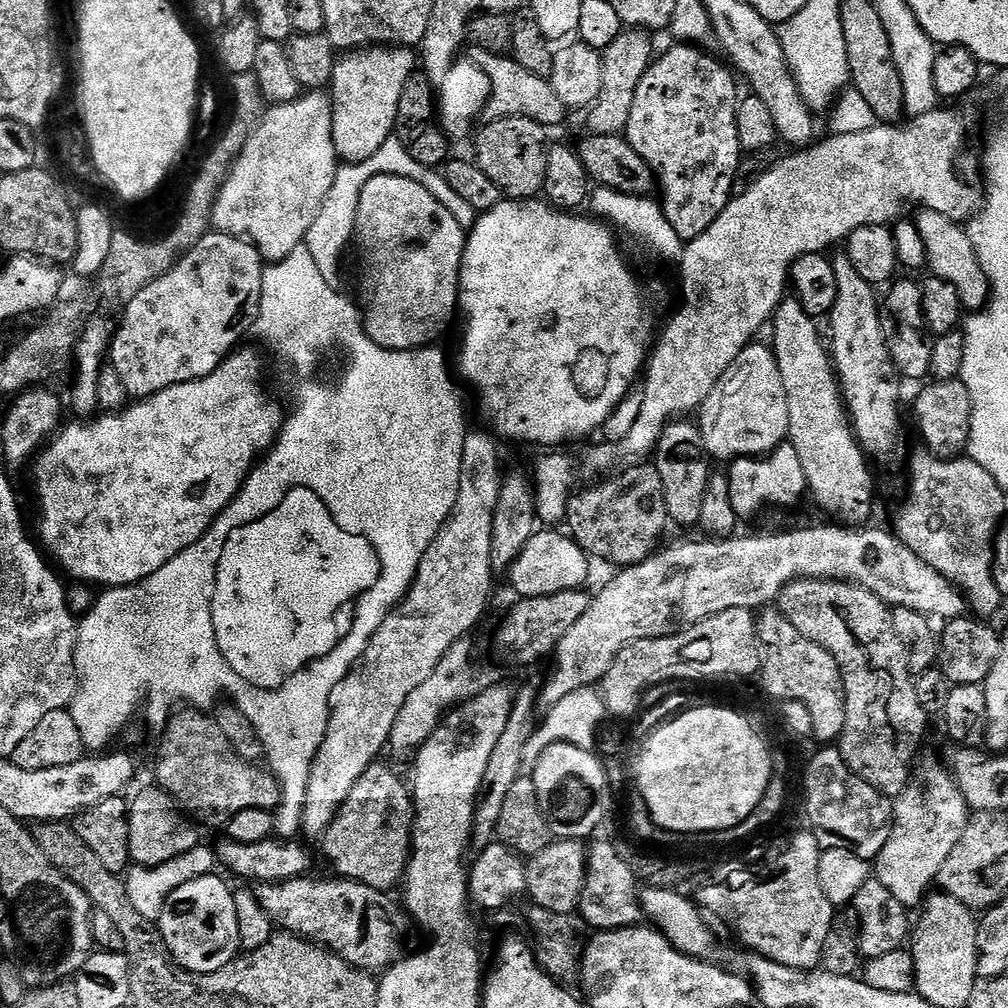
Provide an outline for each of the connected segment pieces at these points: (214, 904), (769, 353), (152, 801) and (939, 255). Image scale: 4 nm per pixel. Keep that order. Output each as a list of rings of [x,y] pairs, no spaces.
[[[219,875],[203,876],[194,882],[186,882],[186,886],[178,886],[168,895],[162,907],[159,909],[160,920],[158,919],[158,931],[168,948],[168,955],[185,972],[220,972],[227,964],[237,959],[241,951],[238,910],[235,909],[235,898],[233,889],[228,888],[224,880],[219,880]]]
[[[753,342],[738,354],[736,363],[728,367],[718,386],[710,390],[706,402],[698,409],[698,433],[704,443],[704,451],[713,461],[731,462],[741,458],[759,458],[773,452],[779,444],[788,440],[790,406],[786,406],[786,390],[782,386],[782,374],[778,370],[775,351],[767,343]]]
[[[158,786],[140,791],[129,807],[130,858],[141,867],[156,867],[162,862],[199,847],[196,827],[176,801]]]
[[[921,209],[914,223],[924,240],[927,250],[927,267],[935,277],[948,281],[960,295],[960,303],[965,311],[983,311],[989,303],[991,288],[981,263],[978,262],[977,251],[967,231],[957,222],[938,214],[937,211]]]

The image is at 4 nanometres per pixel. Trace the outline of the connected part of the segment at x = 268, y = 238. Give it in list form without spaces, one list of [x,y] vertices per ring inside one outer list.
[[[308,90],[292,104],[273,104],[240,151],[240,159],[232,165],[232,173],[212,211],[212,228],[252,241],[265,261],[282,260],[305,243],[307,231],[330,193],[332,183],[328,180],[328,168],[330,172],[336,172],[337,167],[332,137],[332,101],[327,91]]]

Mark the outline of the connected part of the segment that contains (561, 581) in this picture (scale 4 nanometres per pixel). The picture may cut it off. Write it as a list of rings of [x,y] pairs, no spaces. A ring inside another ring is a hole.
[[[540,530],[530,542],[526,542],[526,550],[518,554],[515,563],[510,569],[512,588],[517,592],[517,597],[549,596],[566,590],[580,590],[585,587],[588,580],[588,563],[590,557],[578,541],[571,535],[564,536],[560,530]],[[548,531],[548,532],[544,532]]]

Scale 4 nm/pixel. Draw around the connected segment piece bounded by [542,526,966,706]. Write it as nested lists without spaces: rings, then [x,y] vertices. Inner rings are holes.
[[[873,526],[835,527],[836,528],[796,528],[793,532],[776,532],[773,536],[742,536],[742,534],[736,534],[732,536],[731,539],[704,538],[701,544],[676,544],[673,548],[668,549],[665,547],[663,550],[657,551],[655,556],[641,562],[641,564],[635,564],[632,568],[617,571],[615,573],[617,576],[601,590],[599,595],[595,595],[592,605],[586,610],[586,614],[574,624],[573,629],[570,630],[570,634],[566,634],[566,638],[562,638],[562,642],[556,648],[554,653],[556,665],[553,666],[552,673],[549,674],[548,681],[545,682],[544,688],[542,684],[543,703],[545,700],[545,705],[551,706],[561,702],[562,698],[566,698],[571,692],[578,691],[581,688],[592,688],[593,686],[599,685],[601,681],[603,681],[604,675],[610,670],[614,658],[618,658],[620,651],[634,642],[645,640],[646,638],[670,636],[673,632],[683,629],[685,626],[691,626],[702,622],[714,614],[722,614],[722,610],[730,610],[731,608],[760,610],[765,606],[775,605],[777,601],[779,601],[784,587],[794,580],[842,580],[850,584],[857,584],[866,590],[870,590],[870,594],[874,594],[878,597],[883,604],[887,604],[892,608],[909,608],[915,612],[922,613],[923,616],[935,618],[937,621],[940,619],[940,622],[959,620],[965,615],[966,601],[963,592],[961,592],[955,584],[949,582],[945,576],[938,574],[938,570],[934,570],[934,566],[922,562],[922,558],[918,558],[918,554],[914,554],[914,550],[907,548],[900,540],[900,537],[896,535],[895,531],[888,530],[888,532],[883,532],[880,528],[872,528]]]

